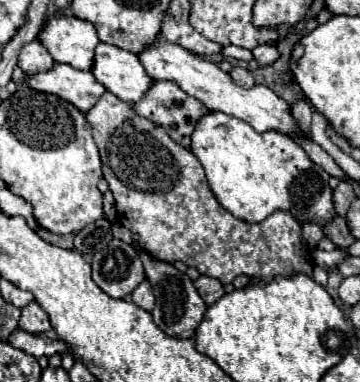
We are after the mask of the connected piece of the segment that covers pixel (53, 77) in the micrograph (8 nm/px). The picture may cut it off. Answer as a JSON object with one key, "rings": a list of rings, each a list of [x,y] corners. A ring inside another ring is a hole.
{"rings":[[[57,63],[51,71],[29,75],[27,85],[35,91],[57,95],[69,103],[73,103],[81,113],[87,113],[99,97],[107,91],[91,71],[79,71],[71,65]]]}

